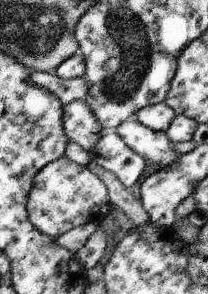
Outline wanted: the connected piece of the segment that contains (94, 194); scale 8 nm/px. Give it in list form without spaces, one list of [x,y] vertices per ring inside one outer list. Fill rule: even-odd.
[[[60,157],[57,161],[46,165],[46,170],[38,174],[38,182],[34,183],[34,190],[30,189],[30,220],[38,226],[38,232],[57,239],[78,226],[92,223],[101,225],[112,204],[104,182],[93,174],[88,166],[82,166]]]

